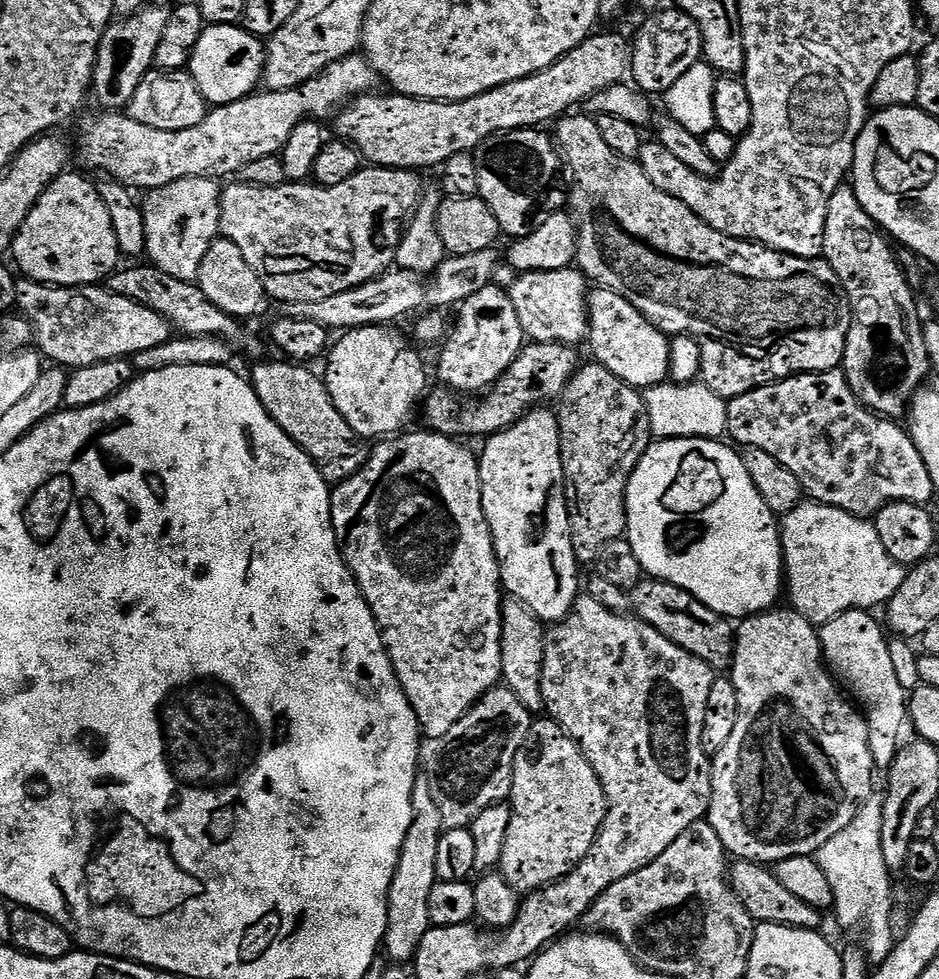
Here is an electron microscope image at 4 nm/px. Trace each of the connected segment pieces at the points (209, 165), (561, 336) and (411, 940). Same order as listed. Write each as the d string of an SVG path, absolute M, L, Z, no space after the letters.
M353 54L338 62L330 62L326 70L296 88L288 88L284 92L257 90L238 102L215 105L208 116L202 118L198 126L190 126L190 130L154 130L154 126L142 126L142 122L134 122L134 118L127 114L100 114L104 116L90 121L80 136L80 160L96 172L105 172L103 175L107 179L117 180L133 190L161 188L182 178L210 178L220 182L223 181L223 176L235 177L242 170L242 166L247 166L258 158L280 153L286 146L294 126L309 118L327 121L328 115L329 119L337 109L353 98L371 93L375 84L378 84L378 77L368 60L364 59L363 55Z
M569 266L562 270L525 272L517 275L508 297L522 322L522 330L529 341L538 344L583 345L588 339L588 294L590 281L579 267Z
M417 779L412 791L412 821L410 830L406 830L406 842L400 847L398 866L394 870L394 878L390 882L388 895L388 921L384 935L383 951L392 962L410 962L416 957L418 942L428 933L430 927L430 890L436 885L436 867L438 866L438 842L445 829L442 818L438 814L438 806L434 806L434 798L430 798L428 783Z

